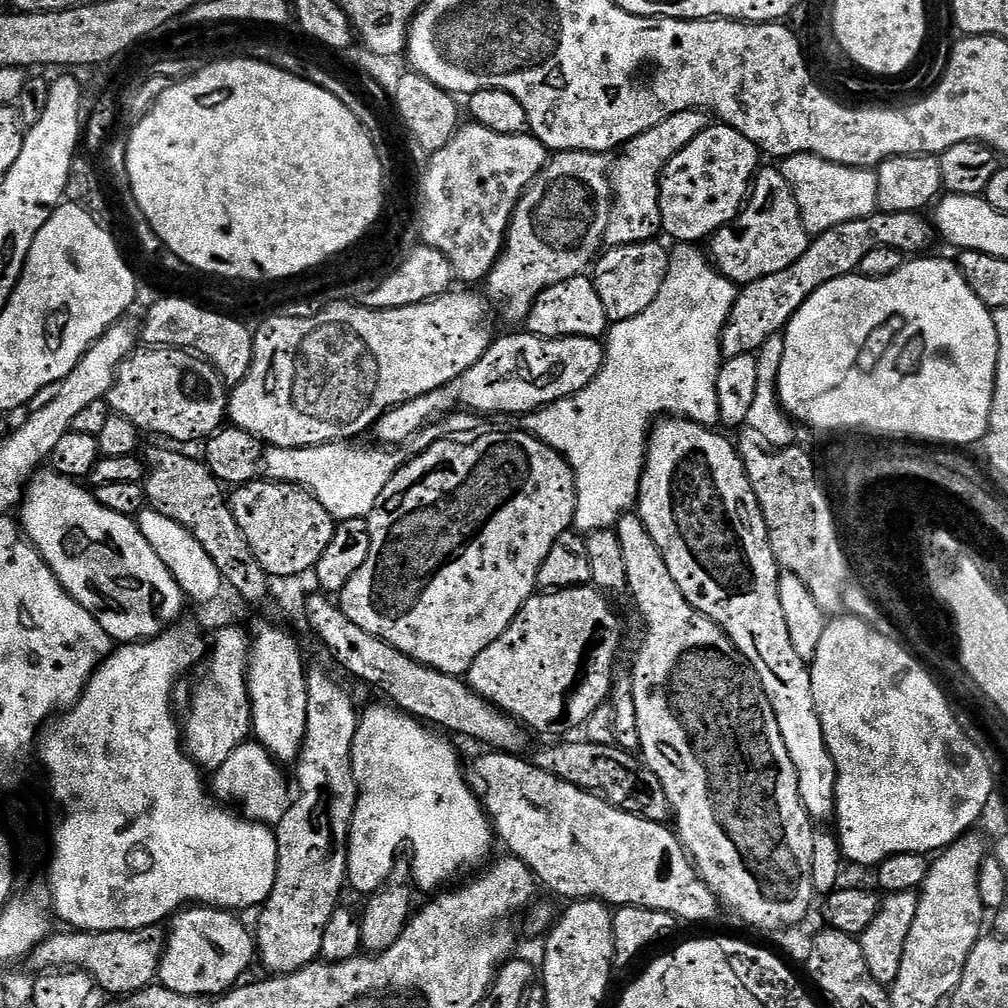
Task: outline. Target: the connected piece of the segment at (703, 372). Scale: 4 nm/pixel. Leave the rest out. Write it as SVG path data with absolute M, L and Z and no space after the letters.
M677 243L671 249L666 282L658 298L634 318L612 324L606 333L602 370L578 394L536 412L519 417L518 424L531 436L550 446L572 468L576 479L575 531L581 534L603 528L615 529L621 516L637 507L640 479L644 473L644 455L648 452L648 433L657 418L683 418L696 424L720 424L718 410L718 374L722 363L720 339L730 310L738 295L737 285L716 271L711 259L699 252L696 244Z

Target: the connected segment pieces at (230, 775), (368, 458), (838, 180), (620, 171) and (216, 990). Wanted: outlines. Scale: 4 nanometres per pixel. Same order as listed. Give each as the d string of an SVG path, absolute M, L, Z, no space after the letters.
M245 742L234 750L234 754L230 754L230 758L226 758L226 762L222 762L220 768L215 769L216 781L211 781L210 788L217 801L235 806L244 819L253 820L255 824L275 826L286 818L286 810L294 799L293 789L288 789L284 772L285 769L261 744Z
M341 442L339 444L319 444L309 448L274 448L269 447L265 451L262 461L262 472L268 480L279 480L284 486L303 486L308 489L311 495L326 506L328 515L341 520L363 520L374 510L382 490L386 490L386 482L405 463L406 456L403 451L389 450L384 446L376 448L363 448L360 442Z
M808 152L787 157L783 161L782 171L794 190L802 226L809 237L818 237L834 226L842 226L842 222L854 222L877 211L878 182L875 171L842 166Z
M691 108L674 113L670 118L658 122L641 136L623 145L619 153L620 161L615 161L612 181L612 213L608 219L608 229L604 235L604 244L617 248L627 244L641 244L647 240L656 240L661 235L660 227L660 176L664 168L702 130L710 127L707 111Z
M188 906L171 917L172 929L169 927L166 932L164 957L160 963L158 977L159 983L178 994L190 994L191 996L216 998L229 991L241 979L239 976L251 966L252 960L254 964L254 957L257 955L256 941L249 925L247 928L236 916L239 915L232 910Z

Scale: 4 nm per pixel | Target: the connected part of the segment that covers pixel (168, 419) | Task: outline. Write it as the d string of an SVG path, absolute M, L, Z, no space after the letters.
M140 346L120 363L116 377L112 379L112 389L108 391L106 399L109 409L115 415L134 422L134 426L140 429L141 433L157 432L168 440L204 442L213 432L219 432L225 423L229 395L224 379L208 361L200 359L199 356L185 352L183 348Z

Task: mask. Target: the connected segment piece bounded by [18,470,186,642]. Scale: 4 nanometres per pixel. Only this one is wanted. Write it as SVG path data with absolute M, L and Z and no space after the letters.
M51 470L37 471L24 490L19 512L25 537L39 550L60 585L94 614L113 641L153 640L181 619L186 597L169 561L146 542L133 517L106 510L83 483Z

